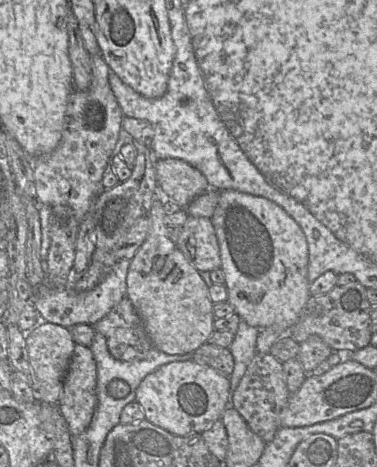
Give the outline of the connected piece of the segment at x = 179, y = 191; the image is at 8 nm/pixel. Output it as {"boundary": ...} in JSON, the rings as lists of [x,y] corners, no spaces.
{"boundary":[[[156,159],[155,172],[158,187],[181,208],[186,208],[196,197],[210,189],[205,176],[181,159]]]}

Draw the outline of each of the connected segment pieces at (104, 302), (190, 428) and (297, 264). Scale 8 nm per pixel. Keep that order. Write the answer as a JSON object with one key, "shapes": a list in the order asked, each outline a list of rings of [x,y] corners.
{"shapes":[[[[130,260],[118,261],[112,271],[96,287],[86,292],[76,293],[71,288],[58,290],[45,284],[39,284],[32,288],[31,302],[45,322],[68,329],[77,324],[93,326],[126,296],[126,277],[129,265]]],[[[193,360],[170,362],[160,366],[141,381],[135,391],[135,402],[141,405],[145,420],[171,434],[177,436],[186,436],[190,433],[201,434],[215,421],[221,420],[223,412],[231,406],[230,377]]],[[[220,190],[217,207],[211,217],[220,248],[221,269],[225,275],[227,302],[242,321],[257,328],[281,328],[289,333],[310,298],[308,245],[299,224],[279,205],[248,193]]]]}

